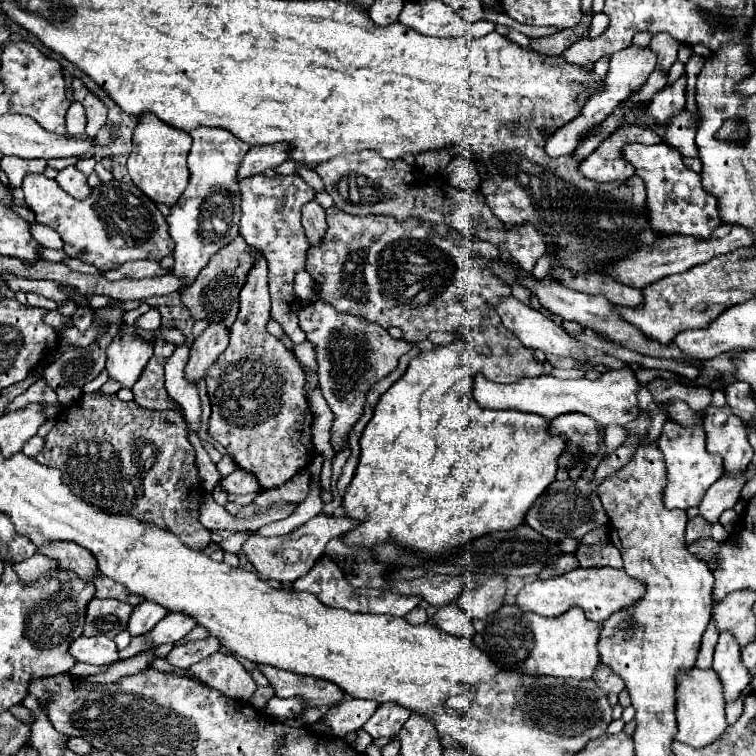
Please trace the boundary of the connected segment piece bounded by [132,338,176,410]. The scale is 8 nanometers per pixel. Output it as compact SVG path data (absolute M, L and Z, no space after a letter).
M154 338L154 341L156 346L154 346L152 358L148 360L140 380L132 386L132 392L134 392L134 400L140 406L152 408L152 410L166 410L170 406L172 408L176 406L164 390L164 364L172 354L174 344L168 344L161 338Z

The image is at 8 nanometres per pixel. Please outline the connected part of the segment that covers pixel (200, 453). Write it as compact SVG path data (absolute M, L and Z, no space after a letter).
M188 428L188 438L190 438L190 444L192 444L194 450L196 450L196 466L198 466L198 474L200 474L200 480L202 480L202 484L204 484L204 490L212 492L212 488L216 486L216 482L220 480L220 474L218 474L218 470L216 470L216 464L210 460L208 452L204 450L198 434L192 432L190 428Z

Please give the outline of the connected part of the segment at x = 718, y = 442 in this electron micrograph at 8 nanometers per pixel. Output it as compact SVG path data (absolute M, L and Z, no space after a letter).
M708 406L704 410L704 432L706 432L706 450L710 454L720 454L722 460L724 460L724 474L738 474L750 464L752 446L746 438L748 436L746 434L746 424L730 408Z

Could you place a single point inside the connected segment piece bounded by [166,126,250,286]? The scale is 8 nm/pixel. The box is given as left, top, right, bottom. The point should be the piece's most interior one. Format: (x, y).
(205, 219)

